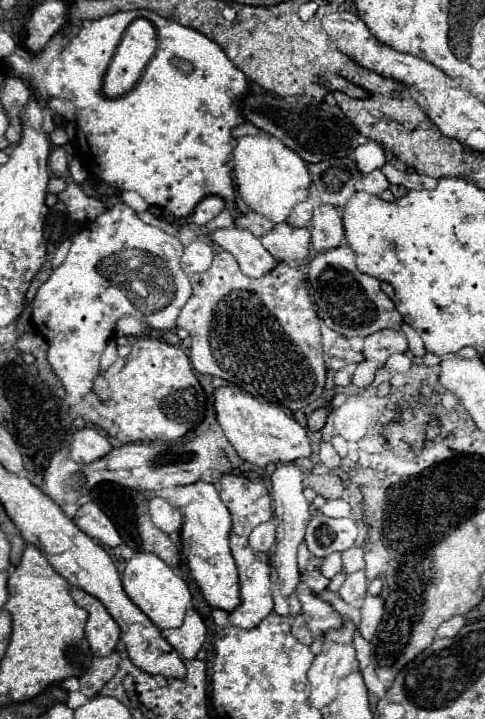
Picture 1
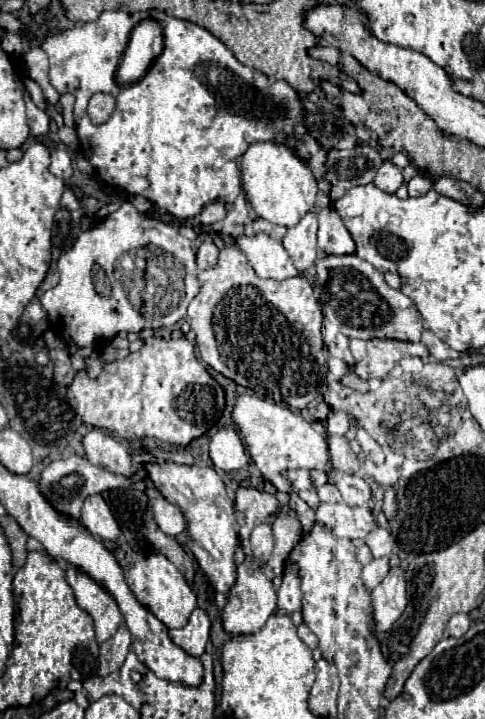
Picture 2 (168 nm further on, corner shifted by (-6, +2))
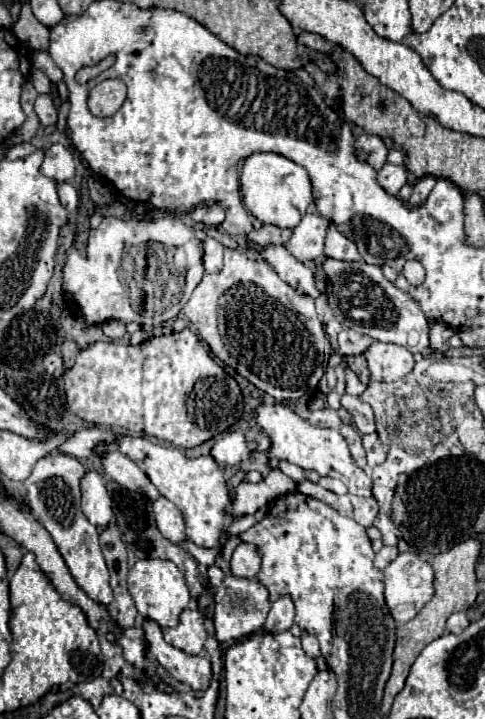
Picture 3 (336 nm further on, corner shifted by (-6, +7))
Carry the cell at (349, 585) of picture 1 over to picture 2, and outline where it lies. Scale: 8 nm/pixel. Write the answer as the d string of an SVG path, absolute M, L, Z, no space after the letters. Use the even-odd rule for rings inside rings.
M379 557L363 567L361 577L363 577L363 583L367 589L375 589L387 573L389 573L389 557Z

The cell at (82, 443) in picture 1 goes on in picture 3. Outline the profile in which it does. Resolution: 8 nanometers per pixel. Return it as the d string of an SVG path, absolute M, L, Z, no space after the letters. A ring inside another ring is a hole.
M107 450L101 454L101 464L103 470L121 486L145 494L149 498L159 498L161 494L157 492L157 488L151 484L151 480L147 478L147 474L129 458L125 456L121 450Z

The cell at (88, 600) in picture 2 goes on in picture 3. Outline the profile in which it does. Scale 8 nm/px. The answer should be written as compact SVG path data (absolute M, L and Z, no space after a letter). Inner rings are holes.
M49 454L35 464L31 476L23 482L23 486L27 492L25 498L31 508L31 514L39 518L39 522L53 536L77 586L97 604L109 606L113 602L113 594L109 588L109 572L99 548L99 531L93 524L89 524L89 520L81 512L79 484L87 472L89 468L73 456Z

